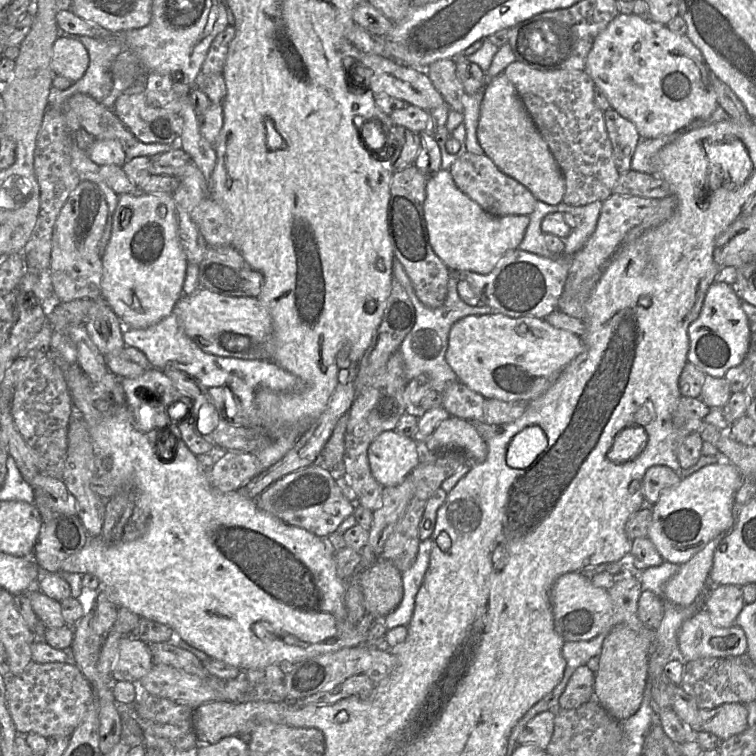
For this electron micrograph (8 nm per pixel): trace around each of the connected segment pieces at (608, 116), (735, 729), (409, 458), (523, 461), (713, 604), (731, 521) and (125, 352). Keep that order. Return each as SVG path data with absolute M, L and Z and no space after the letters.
M614 109L603 112L606 130L612 144L613 157L620 173L631 170L631 161L640 135L635 125Z
M726 703L712 709L699 709L701 730L711 732L722 741L748 728L748 709L742 703Z
M395 430L381 433L368 448L372 475L383 487L400 484L416 467L420 458L420 444Z
M531 425L520 431L510 442L506 451L506 462L512 468L527 467L547 446L543 429Z
M733 584L716 585L705 598L705 610L721 628L734 626L745 605L742 588Z
M730 462L707 465L680 482L663 490L652 508L652 521L647 537L664 561L682 565L707 543L735 526L735 496L743 476Z
M124 346L116 352L104 355L107 368L119 379L135 378L153 369L143 352Z

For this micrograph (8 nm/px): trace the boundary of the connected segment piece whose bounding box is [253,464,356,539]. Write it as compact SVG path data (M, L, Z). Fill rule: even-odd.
M319 464L309 465L284 476L253 500L259 509L284 523L303 528L324 539L335 532L347 517L354 514L356 504L343 496L336 480Z

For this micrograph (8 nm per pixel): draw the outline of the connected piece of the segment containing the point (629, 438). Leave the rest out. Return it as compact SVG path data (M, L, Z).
M631 425L616 437L608 458L616 463L632 460L643 450L647 439L648 435L643 427Z

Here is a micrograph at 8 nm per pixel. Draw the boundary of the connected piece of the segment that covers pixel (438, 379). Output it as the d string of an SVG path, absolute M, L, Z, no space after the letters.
M393 254L393 277L401 284L406 291L414 309L415 323L410 332L404 338L399 351L403 358L404 376L408 382L420 374L428 374L432 381L432 389L442 392L451 382L458 380L458 377L451 366L446 361L446 351L448 348L449 332L452 325L459 319L468 315L488 315L500 313L488 305L470 306L459 296L457 283L459 279L450 277L448 280L448 292L443 305L439 308L429 308L424 305L412 286L403 266Z

